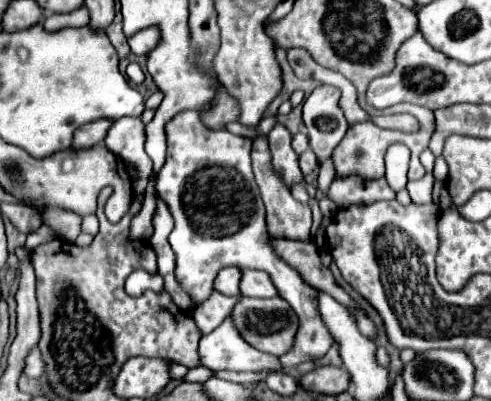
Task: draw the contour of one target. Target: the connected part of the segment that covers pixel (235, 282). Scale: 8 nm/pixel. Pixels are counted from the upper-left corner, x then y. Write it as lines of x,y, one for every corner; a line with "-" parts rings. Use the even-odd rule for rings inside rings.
238,267
222,269
214,281
214,289
218,289
224,295
238,295
240,293
240,289
238,289
240,275
242,275
242,269
238,269

